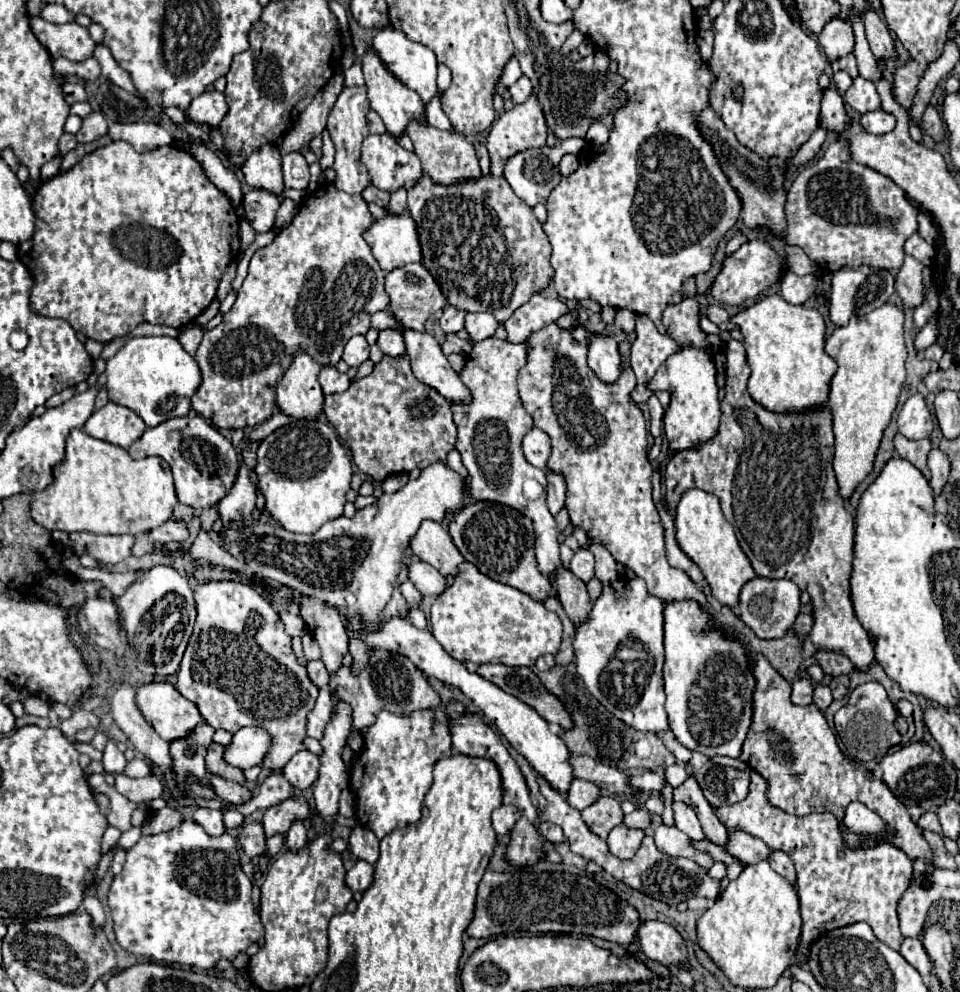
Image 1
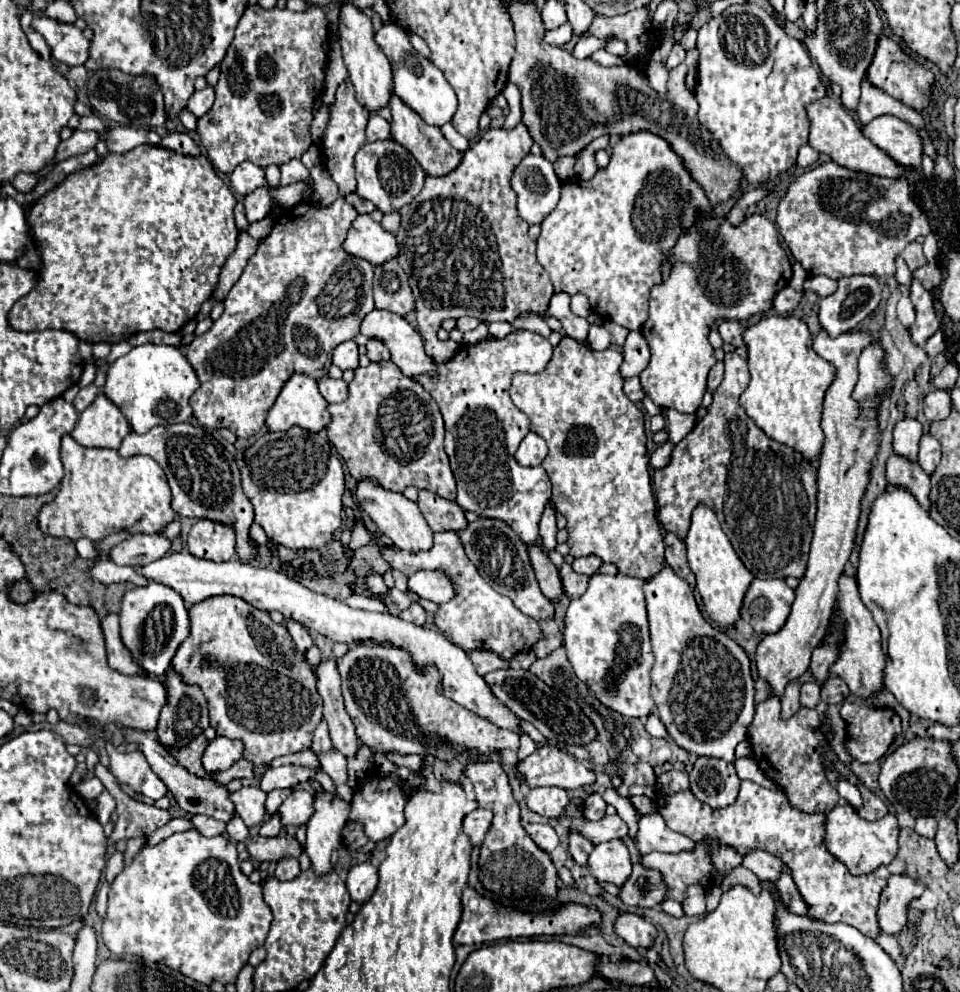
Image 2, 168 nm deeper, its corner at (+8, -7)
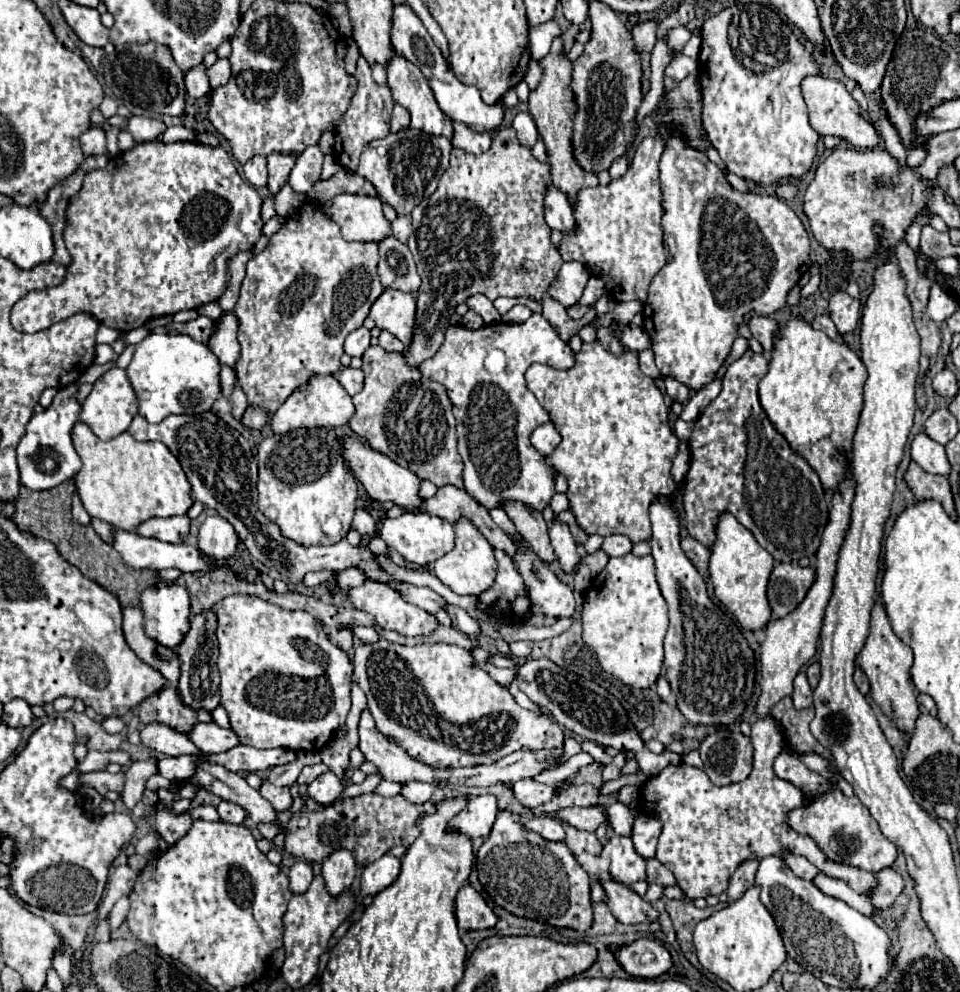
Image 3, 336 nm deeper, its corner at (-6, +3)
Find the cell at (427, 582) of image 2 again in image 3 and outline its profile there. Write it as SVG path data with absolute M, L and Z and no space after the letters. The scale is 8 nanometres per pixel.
M466 519L456 521L454 529L456 529L454 549L436 561L432 571L456 595L480 595L494 583L496 577L496 559L492 555L492 547L484 539L484 535Z

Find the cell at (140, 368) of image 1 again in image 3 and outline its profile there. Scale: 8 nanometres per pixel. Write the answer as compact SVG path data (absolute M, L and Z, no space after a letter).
M152 333L136 345L134 357L126 367L128 379L136 391L140 415L150 423L160 423L172 413L204 413L220 395L220 361L204 345L190 335Z

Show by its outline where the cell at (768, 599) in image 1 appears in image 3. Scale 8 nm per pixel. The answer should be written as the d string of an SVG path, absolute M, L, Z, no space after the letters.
M776 563L768 581L768 601L774 617L786 617L790 611L794 611L802 599L806 597L810 585L814 581L814 569L812 567L800 567L796 563Z

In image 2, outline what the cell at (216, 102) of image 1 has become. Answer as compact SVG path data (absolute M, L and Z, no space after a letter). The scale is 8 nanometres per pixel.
M206 85L204 89L192 93L192 97L188 99L188 109L196 117L200 117L200 115L204 115L212 107L212 103L214 103L214 87L212 85Z

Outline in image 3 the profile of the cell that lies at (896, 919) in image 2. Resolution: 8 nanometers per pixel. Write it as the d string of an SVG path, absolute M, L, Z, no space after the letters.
M892 867L882 869L880 873L876 873L878 877L878 889L872 895L872 903L880 909L890 909L896 901L896 897L902 893L904 889L904 879L898 871L894 871Z

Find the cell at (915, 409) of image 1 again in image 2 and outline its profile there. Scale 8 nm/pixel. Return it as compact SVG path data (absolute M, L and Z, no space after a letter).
M902 419L894 427L894 453L908 461L916 461L920 437L922 425L916 419Z

